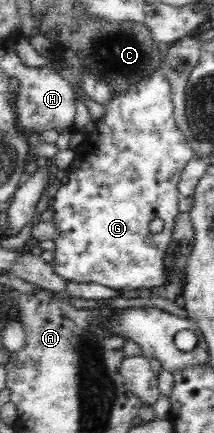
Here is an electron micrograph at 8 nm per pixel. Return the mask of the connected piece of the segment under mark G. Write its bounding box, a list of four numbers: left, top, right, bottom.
[50,71,196,292]

